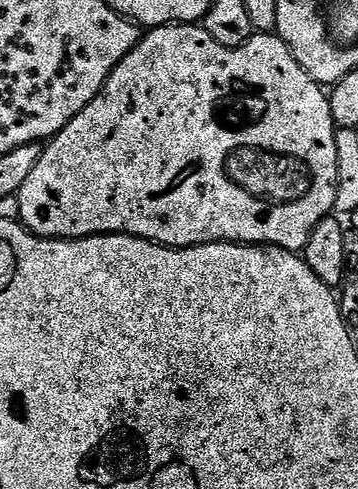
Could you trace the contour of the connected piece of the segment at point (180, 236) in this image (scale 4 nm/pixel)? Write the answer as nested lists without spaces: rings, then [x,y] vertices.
[[[199,24],[158,25],[149,28],[114,67],[95,99],[55,137],[43,146],[38,163],[26,183],[22,183],[18,198],[20,216],[25,229],[38,237],[75,239],[99,237],[105,233],[124,233],[128,237],[141,237],[155,241],[168,249],[189,249],[195,245],[276,245],[291,253],[300,253],[310,239],[310,233],[322,219],[335,210],[338,199],[338,143],[336,121],[332,118],[332,102],[329,94],[294,59],[290,47],[272,31],[253,32],[242,47],[222,47],[214,43]]]

